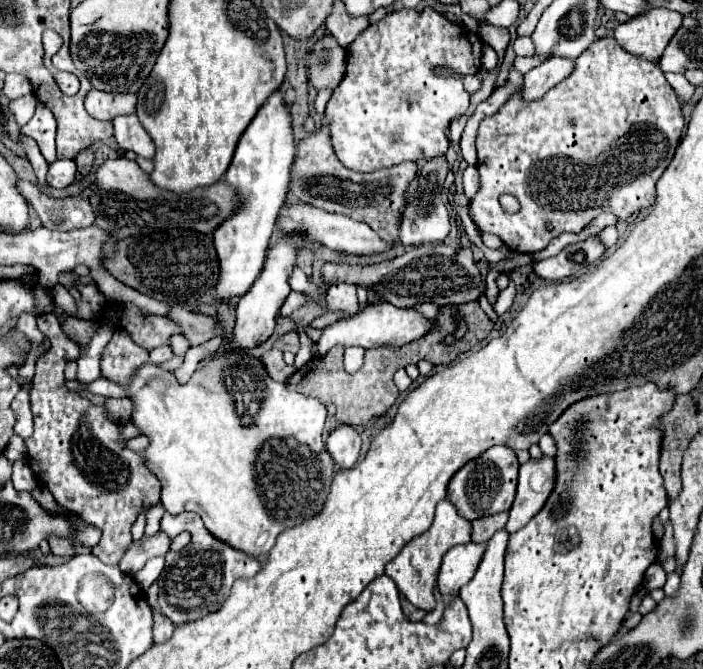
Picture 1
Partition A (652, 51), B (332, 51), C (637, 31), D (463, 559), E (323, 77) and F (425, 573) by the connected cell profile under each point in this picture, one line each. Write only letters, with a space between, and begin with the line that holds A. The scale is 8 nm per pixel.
A C
B E
D
F

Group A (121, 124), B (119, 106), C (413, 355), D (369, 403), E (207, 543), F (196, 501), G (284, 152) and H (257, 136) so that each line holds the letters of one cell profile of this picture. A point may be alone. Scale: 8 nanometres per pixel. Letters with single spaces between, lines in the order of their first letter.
A
B
C D
E
F
G H

